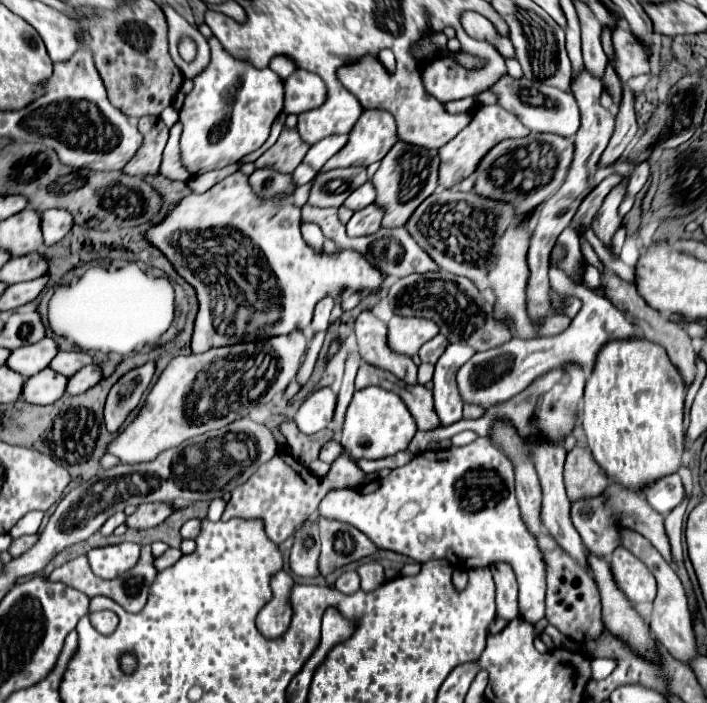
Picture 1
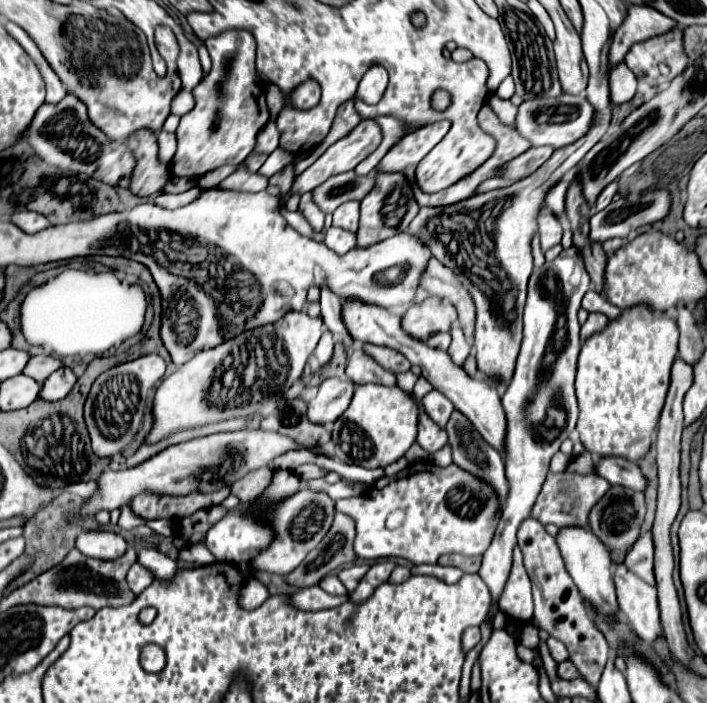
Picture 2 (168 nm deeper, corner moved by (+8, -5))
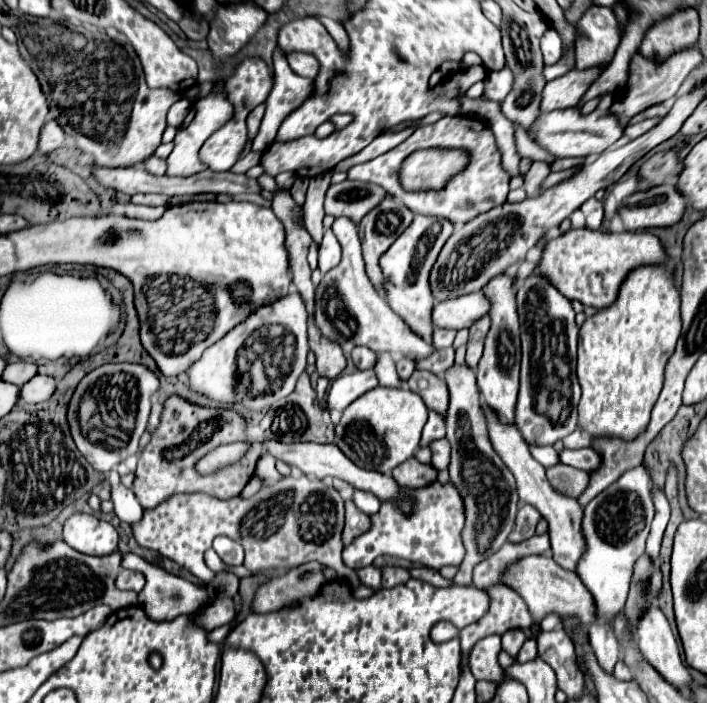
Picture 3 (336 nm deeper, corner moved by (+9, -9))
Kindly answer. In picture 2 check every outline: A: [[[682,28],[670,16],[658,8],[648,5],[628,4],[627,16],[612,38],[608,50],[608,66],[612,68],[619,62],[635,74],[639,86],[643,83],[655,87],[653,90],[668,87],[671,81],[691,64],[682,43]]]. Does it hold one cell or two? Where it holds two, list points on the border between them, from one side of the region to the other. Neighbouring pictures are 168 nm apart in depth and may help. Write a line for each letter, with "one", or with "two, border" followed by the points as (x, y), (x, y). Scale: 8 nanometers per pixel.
A: two, border (679, 28), (676, 27), (663, 34), (637, 41), (624, 54), (624, 61)

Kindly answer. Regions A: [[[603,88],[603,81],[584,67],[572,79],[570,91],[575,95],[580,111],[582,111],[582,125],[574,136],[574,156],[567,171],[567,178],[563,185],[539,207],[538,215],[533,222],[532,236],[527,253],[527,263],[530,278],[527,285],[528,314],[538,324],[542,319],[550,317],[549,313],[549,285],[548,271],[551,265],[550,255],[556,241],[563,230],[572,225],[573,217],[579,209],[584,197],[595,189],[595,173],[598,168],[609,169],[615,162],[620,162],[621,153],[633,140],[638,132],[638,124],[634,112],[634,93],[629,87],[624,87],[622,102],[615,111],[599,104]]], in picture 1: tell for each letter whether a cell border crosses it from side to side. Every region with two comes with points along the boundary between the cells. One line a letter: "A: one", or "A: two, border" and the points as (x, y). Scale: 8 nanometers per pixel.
A: two, border (614, 111), (612, 134), (598, 157), (598, 167)

